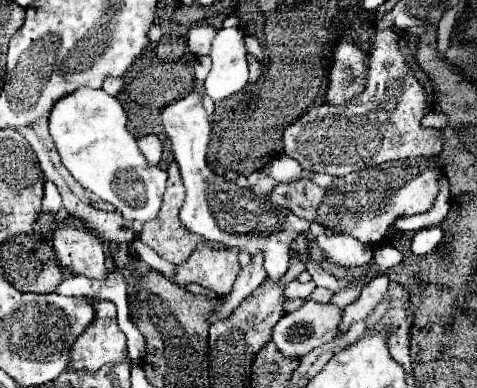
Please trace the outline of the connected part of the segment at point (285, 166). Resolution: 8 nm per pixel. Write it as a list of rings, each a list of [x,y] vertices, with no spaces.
[[[279,156],[275,160],[271,160],[269,164],[265,164],[261,168],[261,172],[269,178],[273,178],[277,184],[289,184],[295,180],[301,180],[303,168],[299,166],[299,162],[295,162],[289,156]]]

